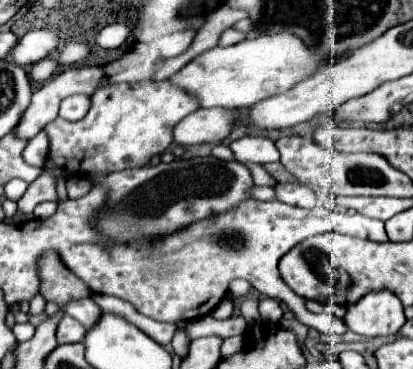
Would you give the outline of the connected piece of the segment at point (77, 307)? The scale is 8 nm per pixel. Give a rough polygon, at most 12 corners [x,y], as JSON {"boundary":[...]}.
{"boundary":[[91,297],[63,307],[63,313],[91,329],[101,317],[101,307]]}

